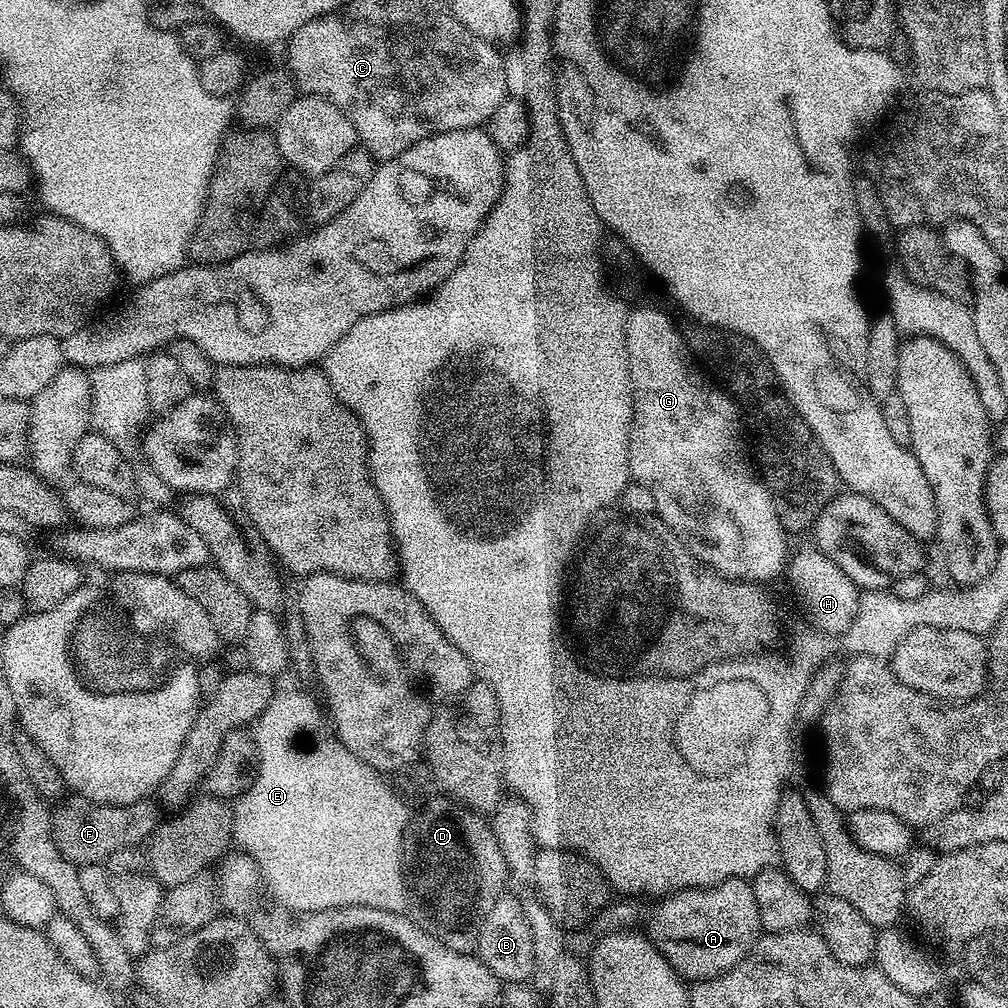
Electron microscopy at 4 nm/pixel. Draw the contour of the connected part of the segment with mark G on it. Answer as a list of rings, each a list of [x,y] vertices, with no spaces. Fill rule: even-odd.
[[[636,308],[628,312],[628,321],[624,327],[624,341],[626,342],[626,354],[628,355],[628,377],[632,383],[632,428],[628,432],[628,470],[631,479],[637,484],[644,484],[654,494],[656,503],[655,515],[670,526],[681,540],[687,542],[692,550],[692,555],[703,562],[713,572],[727,576],[730,580],[747,580],[749,582],[768,582],[776,575],[785,571],[790,559],[788,550],[789,537],[784,528],[778,522],[776,508],[772,505],[772,496],[764,487],[764,481],[759,479],[750,463],[750,456],[744,453],[740,445],[740,428],[742,432],[742,413],[735,400],[728,395],[727,391],[721,390],[711,379],[703,380],[698,373],[692,369],[693,361],[690,359],[690,349],[685,337],[680,336],[676,324],[664,312],[656,308]]]

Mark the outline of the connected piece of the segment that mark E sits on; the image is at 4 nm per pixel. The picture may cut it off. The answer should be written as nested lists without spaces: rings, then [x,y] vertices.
[[[277,691],[272,701],[254,721],[256,742],[256,777],[246,791],[238,797],[232,809],[232,839],[258,866],[268,890],[279,904],[285,904],[294,912],[317,912],[327,908],[349,908],[350,906],[370,906],[378,910],[404,912],[408,908],[408,885],[404,883],[404,834],[410,823],[410,808],[400,799],[395,787],[388,784],[381,773],[376,772],[366,762],[362,762],[337,738],[326,719],[325,713],[304,692]]]

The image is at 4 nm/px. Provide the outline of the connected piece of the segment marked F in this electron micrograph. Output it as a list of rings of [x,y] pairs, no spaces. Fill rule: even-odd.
[[[65,799],[59,805],[61,808],[57,811],[55,809],[51,813],[52,838],[56,841],[60,853],[77,866],[81,864],[104,864],[109,856],[113,856],[116,852],[121,852],[124,848],[135,849],[137,847],[136,844],[142,843],[141,845],[143,845],[158,827],[156,808],[152,805],[153,801],[151,799],[139,800],[137,804],[126,804],[123,806],[118,804],[92,804],[88,800],[71,799]]]

